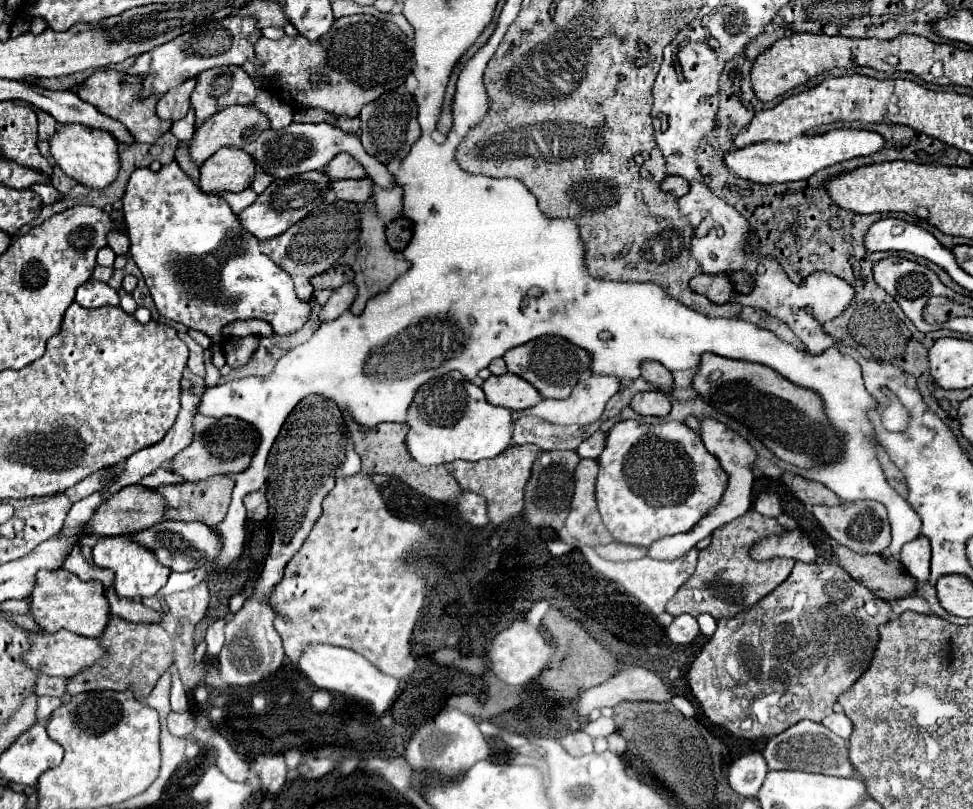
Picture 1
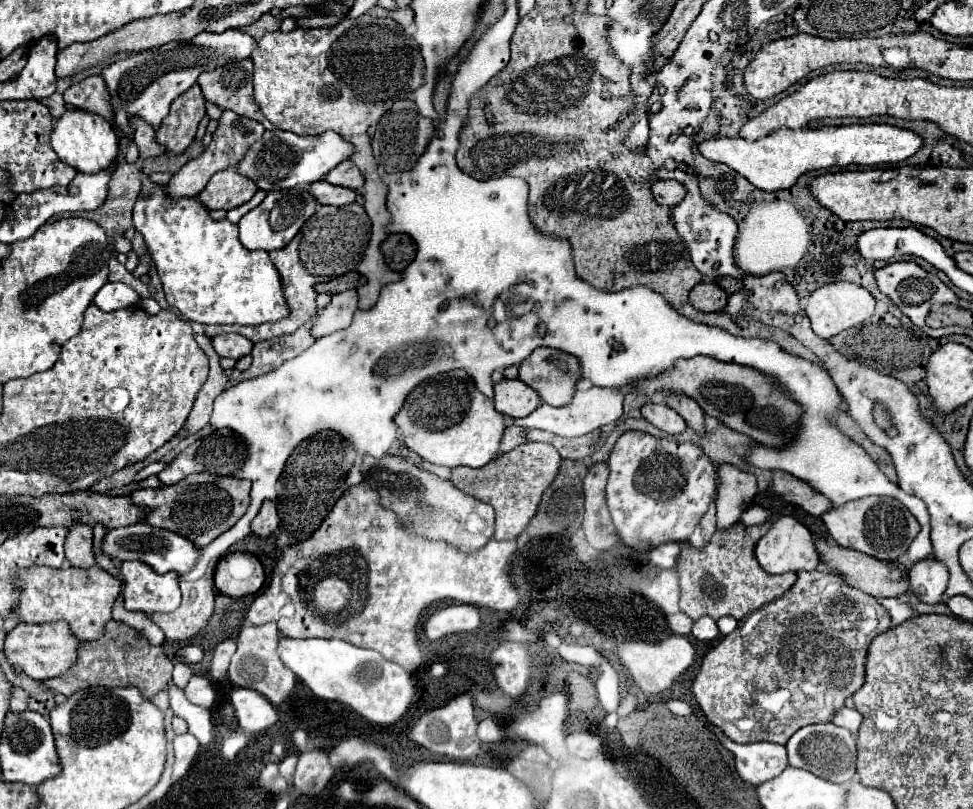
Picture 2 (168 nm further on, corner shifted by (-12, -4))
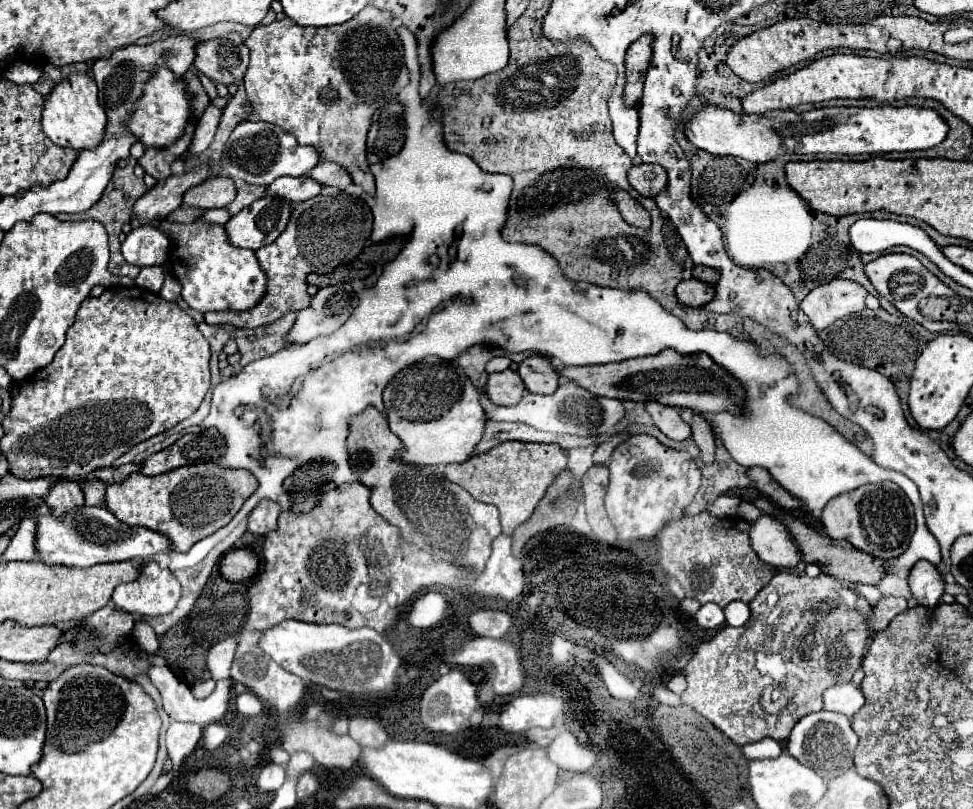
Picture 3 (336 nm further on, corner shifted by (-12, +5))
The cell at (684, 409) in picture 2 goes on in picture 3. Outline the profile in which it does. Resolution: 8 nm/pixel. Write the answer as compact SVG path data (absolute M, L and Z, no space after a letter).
M684 408L682 410L682 420L688 422L690 428L692 428L692 440L702 450L702 460L704 462L714 462L714 446L716 446L716 440L714 440L712 428L706 422L706 418L702 418L696 410Z

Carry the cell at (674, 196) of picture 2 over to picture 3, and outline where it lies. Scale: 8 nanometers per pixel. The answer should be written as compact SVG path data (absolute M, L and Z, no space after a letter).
M656 164L632 166L632 170L628 172L628 180L638 194L650 196L650 198L660 194L660 190L664 190L664 186L668 186L666 170L662 166L656 166Z

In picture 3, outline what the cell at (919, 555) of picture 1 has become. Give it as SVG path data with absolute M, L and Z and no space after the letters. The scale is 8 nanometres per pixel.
M916 562L916 566L910 570L908 584L916 604L920 606L934 608L944 594L944 580L938 568L930 562Z

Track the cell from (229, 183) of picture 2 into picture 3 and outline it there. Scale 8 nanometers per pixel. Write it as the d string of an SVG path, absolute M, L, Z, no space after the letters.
M212 176L184 194L184 204L192 208L224 208L236 198L236 184L228 176Z

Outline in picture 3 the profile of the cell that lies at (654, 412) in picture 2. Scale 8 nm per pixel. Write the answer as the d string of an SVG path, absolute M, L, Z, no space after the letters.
M658 402L646 404L648 414L652 416L654 424L672 440L686 440L688 438L688 424L680 418L680 412L670 406L660 406Z

